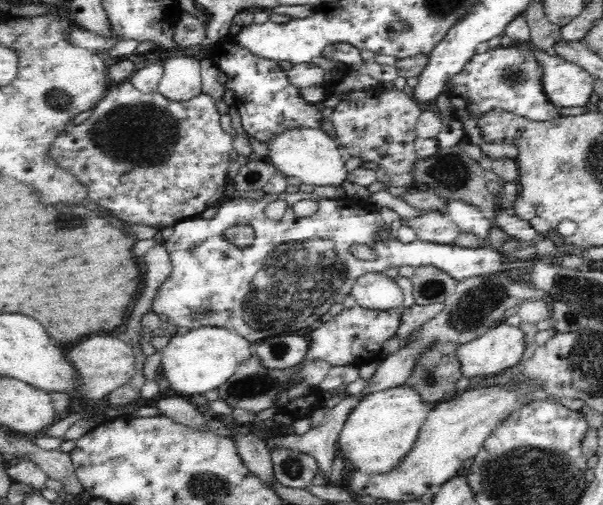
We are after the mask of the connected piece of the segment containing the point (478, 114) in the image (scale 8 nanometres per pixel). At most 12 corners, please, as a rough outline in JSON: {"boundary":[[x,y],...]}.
{"boundary":[[528,48],[475,54],[447,93],[465,140],[515,159],[480,119],[502,110],[534,121],[561,115],[543,94]]}

